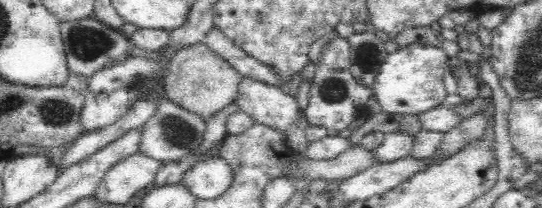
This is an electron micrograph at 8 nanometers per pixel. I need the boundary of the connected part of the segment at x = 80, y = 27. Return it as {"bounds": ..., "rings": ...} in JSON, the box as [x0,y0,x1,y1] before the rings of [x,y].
{"bounds":[60,16,133,77],"rings":[[[93,16],[79,21],[61,23],[60,28],[64,45],[64,59],[66,59],[66,67],[68,67],[67,71],[70,75],[90,77],[102,69],[102,64],[106,63],[106,60],[133,51],[132,43],[124,34],[104,26]]]}

